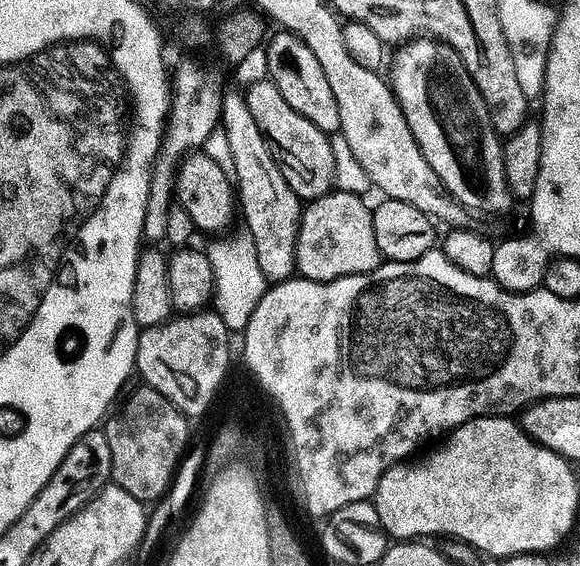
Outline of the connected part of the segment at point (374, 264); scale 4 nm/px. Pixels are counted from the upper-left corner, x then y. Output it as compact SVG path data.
M334 190L332 194L327 194L321 199L314 199L304 208L301 217L301 227L298 229L297 239L297 263L296 274L303 279L310 279L316 283L334 283L336 279L348 279L350 277L363 277L372 271L378 271L383 265L383 256L380 251L379 243L376 240L375 225L373 224L373 214L371 207L365 204L366 200L359 195L353 195L350 191Z

